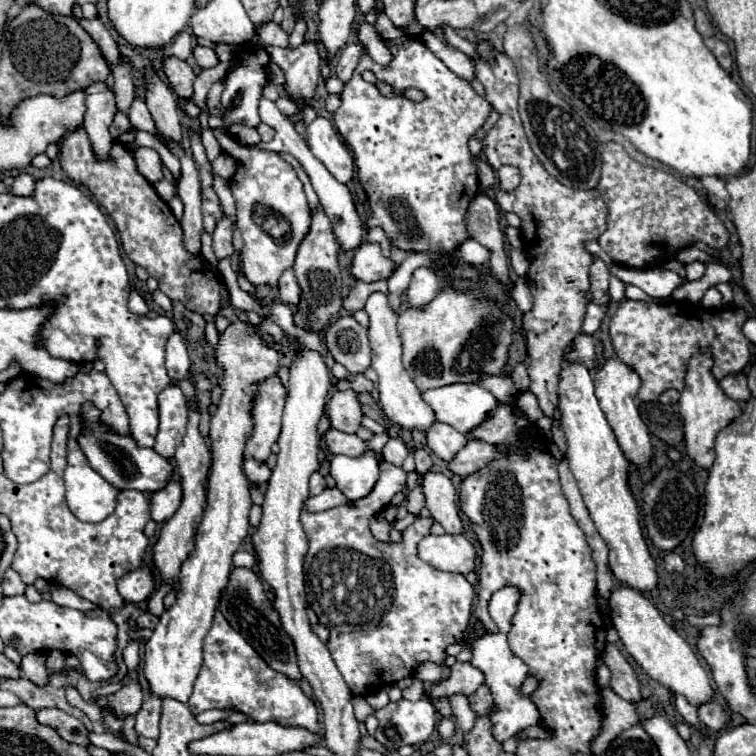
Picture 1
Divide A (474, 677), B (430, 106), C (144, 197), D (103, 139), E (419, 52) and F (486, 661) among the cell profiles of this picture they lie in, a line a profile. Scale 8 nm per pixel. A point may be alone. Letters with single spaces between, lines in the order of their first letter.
A
B E
C
D
F

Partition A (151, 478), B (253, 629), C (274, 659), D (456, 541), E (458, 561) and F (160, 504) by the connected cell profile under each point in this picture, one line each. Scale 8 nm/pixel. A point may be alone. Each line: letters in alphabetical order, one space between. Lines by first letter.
A
B C
D E
F

